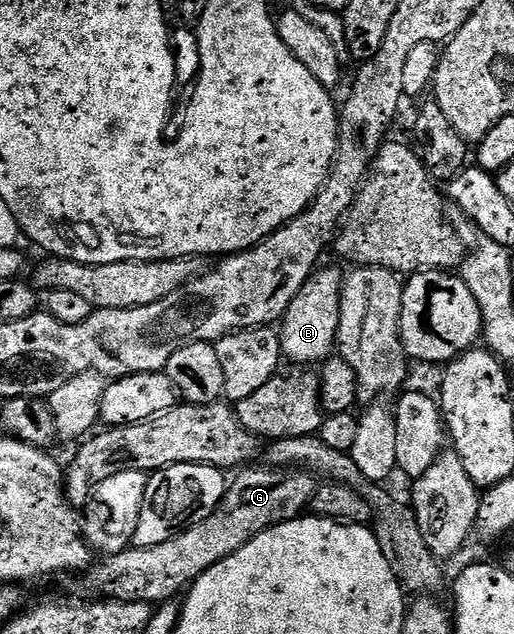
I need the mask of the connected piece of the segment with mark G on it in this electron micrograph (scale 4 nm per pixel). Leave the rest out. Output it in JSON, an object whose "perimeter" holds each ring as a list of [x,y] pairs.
{"perimeter":[[[254,465],[252,468],[241,468],[225,487],[225,494],[220,504],[215,509],[196,520],[189,522],[184,529],[162,543],[150,547],[137,547],[132,544],[125,547],[117,554],[110,554],[96,566],[90,565],[84,571],[81,586],[86,590],[86,595],[97,600],[112,600],[114,602],[147,602],[160,604],[174,599],[186,588],[193,585],[193,581],[201,574],[206,574],[215,564],[219,564],[227,556],[231,556],[248,544],[255,536],[273,526],[289,522],[293,518],[300,518],[310,509],[313,497],[319,482],[308,470],[291,470],[288,468],[268,468]]]}

